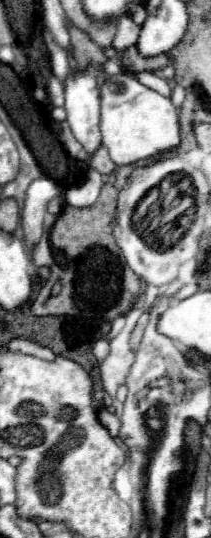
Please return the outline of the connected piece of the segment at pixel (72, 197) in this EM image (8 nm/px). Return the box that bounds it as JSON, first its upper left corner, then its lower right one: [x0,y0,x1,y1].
[65,169,103,207]

